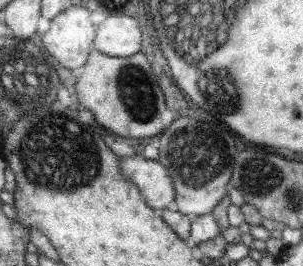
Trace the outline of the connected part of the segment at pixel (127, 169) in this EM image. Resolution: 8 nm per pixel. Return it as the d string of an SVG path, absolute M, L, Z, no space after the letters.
M144 156L124 157L121 158L121 170L126 179L136 183L153 209L163 211L176 199L172 175L158 160L149 160Z

